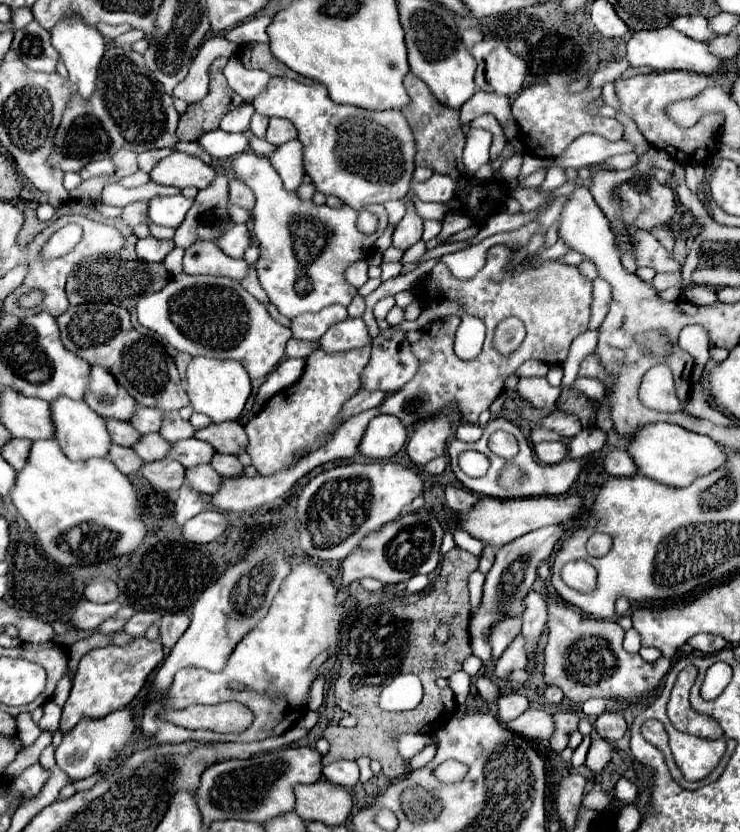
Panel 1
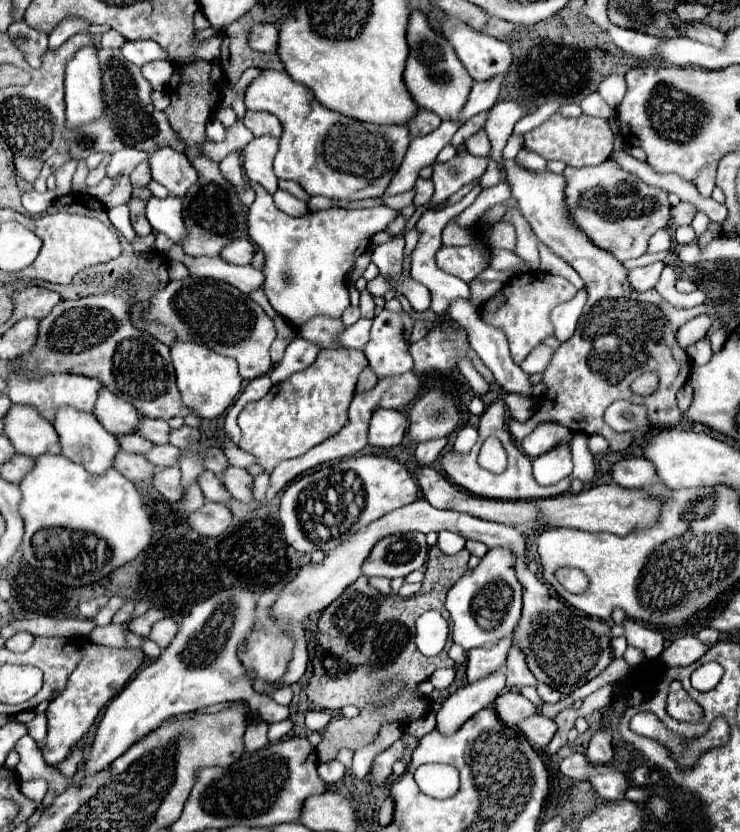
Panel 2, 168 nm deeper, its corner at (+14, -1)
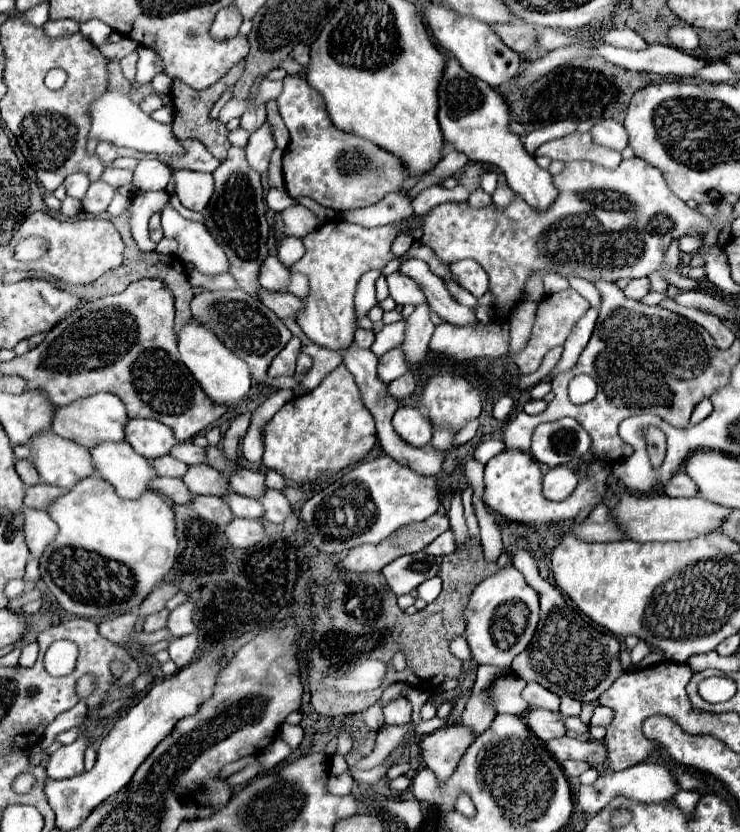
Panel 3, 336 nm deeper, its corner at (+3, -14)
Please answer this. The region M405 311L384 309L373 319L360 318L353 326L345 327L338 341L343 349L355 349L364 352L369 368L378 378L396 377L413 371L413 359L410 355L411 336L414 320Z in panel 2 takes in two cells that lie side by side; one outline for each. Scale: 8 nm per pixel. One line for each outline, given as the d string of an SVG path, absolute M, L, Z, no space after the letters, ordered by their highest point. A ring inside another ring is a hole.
M384 309L381 314L373 318L370 331L370 340L363 350L368 360L369 368L378 378L396 377L413 371L413 359L410 355L411 336L414 320L411 314L405 311L391 311Z
M360 318L353 326L345 327L338 337L341 347L363 351L370 340L372 323L373 319Z

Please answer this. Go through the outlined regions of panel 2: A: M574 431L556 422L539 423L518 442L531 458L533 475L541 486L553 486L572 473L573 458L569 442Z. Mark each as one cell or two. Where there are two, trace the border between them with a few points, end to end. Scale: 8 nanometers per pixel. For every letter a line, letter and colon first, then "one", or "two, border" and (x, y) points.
A: two, border (567, 443), (560, 442), (548, 451), (531, 459)

